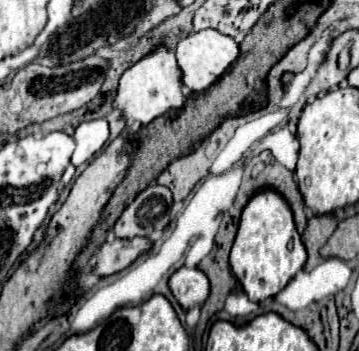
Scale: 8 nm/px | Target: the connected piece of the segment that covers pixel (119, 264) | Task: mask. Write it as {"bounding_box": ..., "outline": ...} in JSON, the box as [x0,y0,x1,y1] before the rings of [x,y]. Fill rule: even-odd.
{"bounding_box":[91,238,151,276],"outline":[[[115,238],[111,244],[105,242],[95,256],[95,264],[91,272],[95,276],[111,276],[127,268],[141,252],[149,248],[151,248],[151,242],[145,238],[131,238],[131,240]]]}

